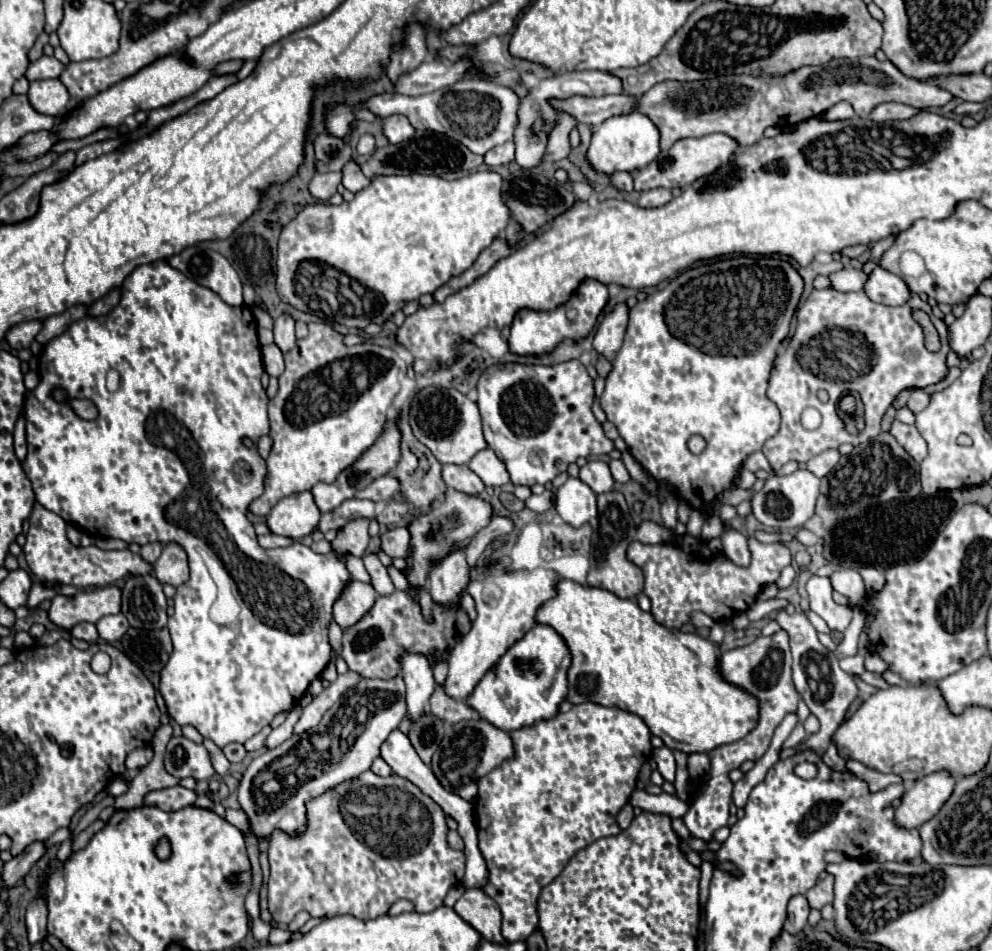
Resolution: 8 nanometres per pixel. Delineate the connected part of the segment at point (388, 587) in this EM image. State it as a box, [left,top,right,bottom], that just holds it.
[362,554,394,596]

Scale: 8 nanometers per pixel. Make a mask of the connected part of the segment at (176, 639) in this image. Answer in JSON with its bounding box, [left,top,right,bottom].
[22,260,350,748]

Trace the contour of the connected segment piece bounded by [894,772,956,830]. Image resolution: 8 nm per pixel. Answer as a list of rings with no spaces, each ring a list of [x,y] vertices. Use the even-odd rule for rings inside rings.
[[[934,772],[914,782],[900,798],[900,806],[896,808],[894,822],[898,828],[918,828],[928,822],[948,800],[952,794],[956,780],[948,772]]]

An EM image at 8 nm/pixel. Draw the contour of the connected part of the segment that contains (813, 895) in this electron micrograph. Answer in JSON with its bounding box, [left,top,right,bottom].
[806,874,834,910]

